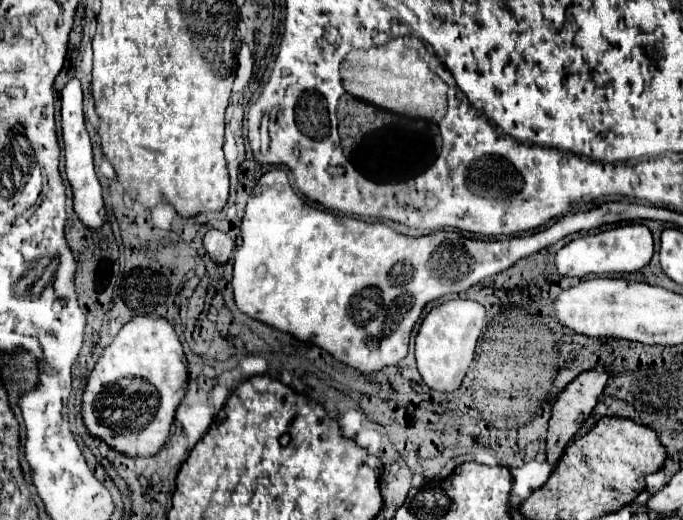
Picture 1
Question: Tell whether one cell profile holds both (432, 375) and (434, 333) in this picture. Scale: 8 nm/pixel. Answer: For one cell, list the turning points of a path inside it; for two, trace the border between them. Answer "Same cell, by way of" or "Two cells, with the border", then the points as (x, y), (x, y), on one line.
Same cell, by way of (438, 355)

